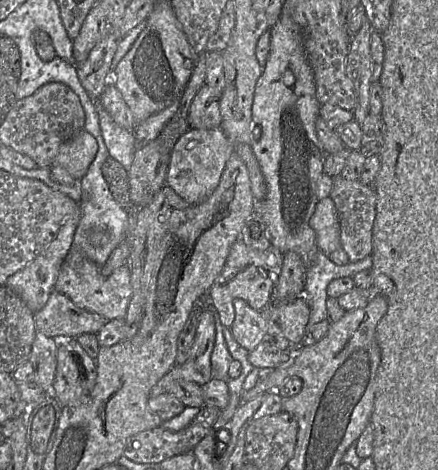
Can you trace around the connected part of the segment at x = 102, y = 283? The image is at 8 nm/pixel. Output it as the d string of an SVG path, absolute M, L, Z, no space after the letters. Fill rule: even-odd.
M68 253L59 271L54 291L65 294L76 306L99 314L106 320L124 319L132 297L130 267L125 264L111 275L104 276L101 267L93 261L80 254Z

